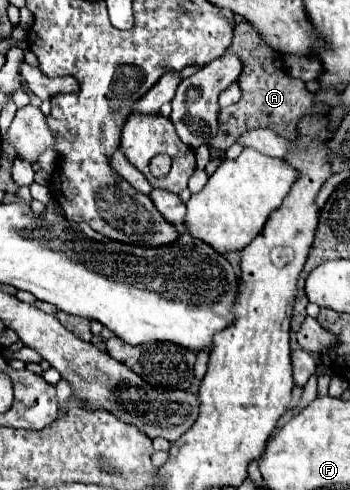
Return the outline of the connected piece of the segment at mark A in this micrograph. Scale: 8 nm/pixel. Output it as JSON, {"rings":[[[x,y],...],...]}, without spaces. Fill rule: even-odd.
{"rings":[[[242,22],[234,28],[234,40],[228,46],[230,54],[236,54],[242,60],[242,72],[238,78],[238,84],[242,88],[242,98],[234,106],[222,108],[218,116],[218,136],[214,142],[210,142],[216,150],[228,150],[242,134],[254,128],[270,128],[278,136],[294,140],[296,138],[296,124],[304,114],[310,112],[328,112],[330,108],[326,104],[314,102],[314,94],[304,88],[304,82],[298,82],[296,78],[290,78],[282,66],[282,58],[276,50],[270,50],[260,38],[260,34],[254,30],[254,26],[248,26],[248,22]],[[276,56],[278,56],[278,70],[276,70]]]}

